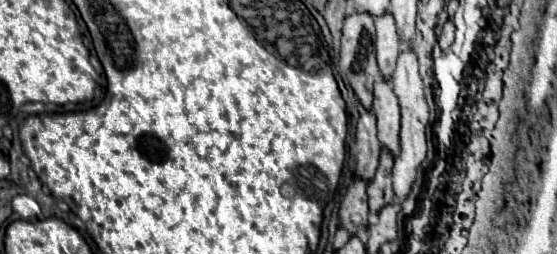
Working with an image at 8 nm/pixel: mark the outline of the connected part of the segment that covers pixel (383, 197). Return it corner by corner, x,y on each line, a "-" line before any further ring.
381,150
381,160
379,168
367,184
367,196
369,196
369,210
379,212
385,204
393,202
393,180
391,180
391,170
393,170
393,154
389,150

